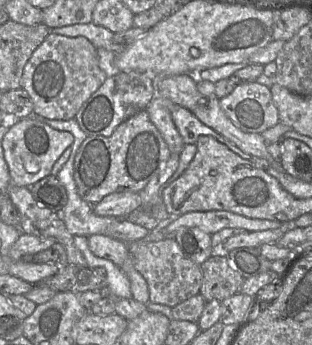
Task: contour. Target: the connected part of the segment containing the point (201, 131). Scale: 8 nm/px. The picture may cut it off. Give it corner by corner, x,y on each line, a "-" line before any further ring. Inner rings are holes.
174,104
170,111
173,122
185,144
196,144
201,135
209,135
217,139
222,144
225,144
231,151
242,158
251,160
251,157
253,157
255,159
255,156
241,150
232,141
225,138
215,129
204,124
187,108

